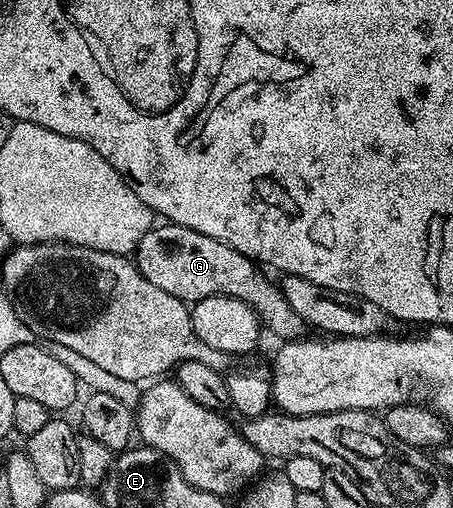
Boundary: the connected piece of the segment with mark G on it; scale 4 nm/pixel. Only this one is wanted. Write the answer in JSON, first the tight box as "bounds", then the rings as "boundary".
{"bounds":[132,221,307,341],"boundary":[[[169,221],[161,225],[155,225],[148,233],[144,233],[137,251],[132,255],[138,272],[148,277],[152,285],[164,289],[164,293],[172,293],[172,297],[187,305],[217,295],[236,297],[258,314],[259,324],[265,330],[267,327],[278,341],[293,341],[307,334],[305,321],[293,311],[292,305],[288,305],[279,284],[275,280],[273,283],[266,276],[269,274],[254,260],[224,245],[224,241],[216,241],[216,237],[204,237],[204,233],[196,233],[196,229],[181,227]]]}

